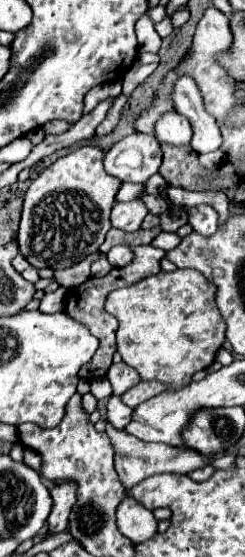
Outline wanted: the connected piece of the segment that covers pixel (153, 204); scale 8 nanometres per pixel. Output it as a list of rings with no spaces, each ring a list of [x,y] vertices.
[[[145,194],[143,202],[145,202],[145,206],[149,208],[151,214],[163,214],[169,208],[167,202],[161,196],[153,196],[153,194]]]

